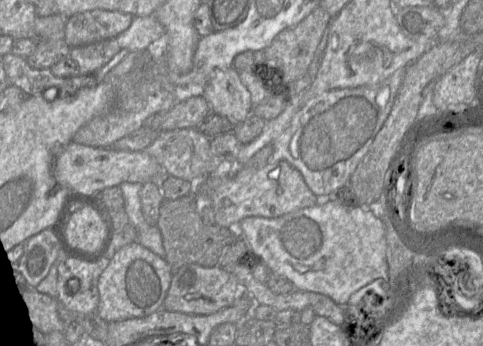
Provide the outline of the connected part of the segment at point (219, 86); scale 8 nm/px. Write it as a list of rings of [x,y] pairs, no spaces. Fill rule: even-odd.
[[[233,67],[226,70],[214,69],[204,86],[202,97],[207,101],[211,113],[226,117],[235,126],[252,113],[250,92]]]

